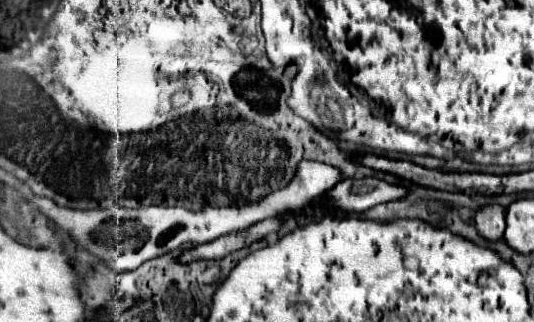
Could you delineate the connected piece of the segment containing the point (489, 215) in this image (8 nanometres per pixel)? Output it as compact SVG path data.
M485 205L475 213L475 227L485 239L501 239L505 231L505 207Z

